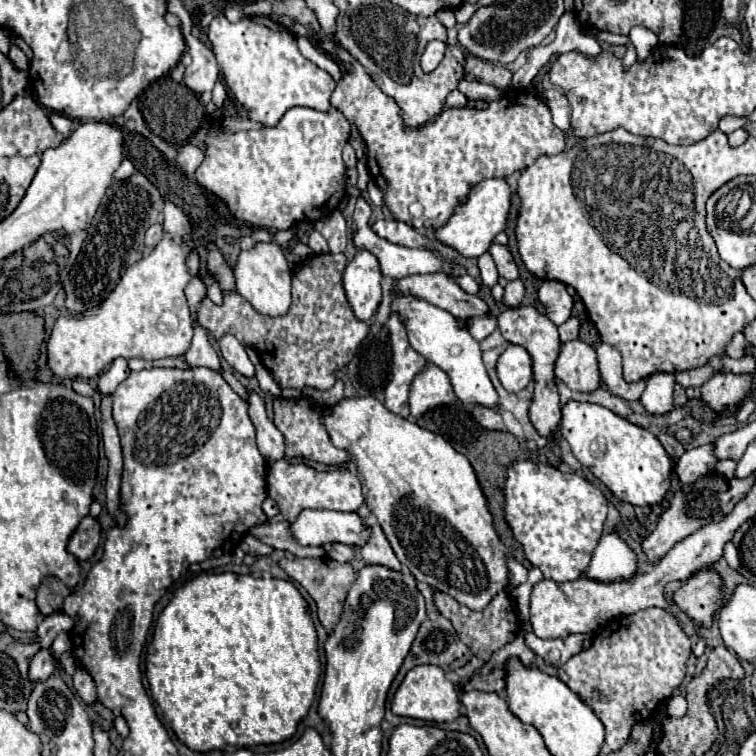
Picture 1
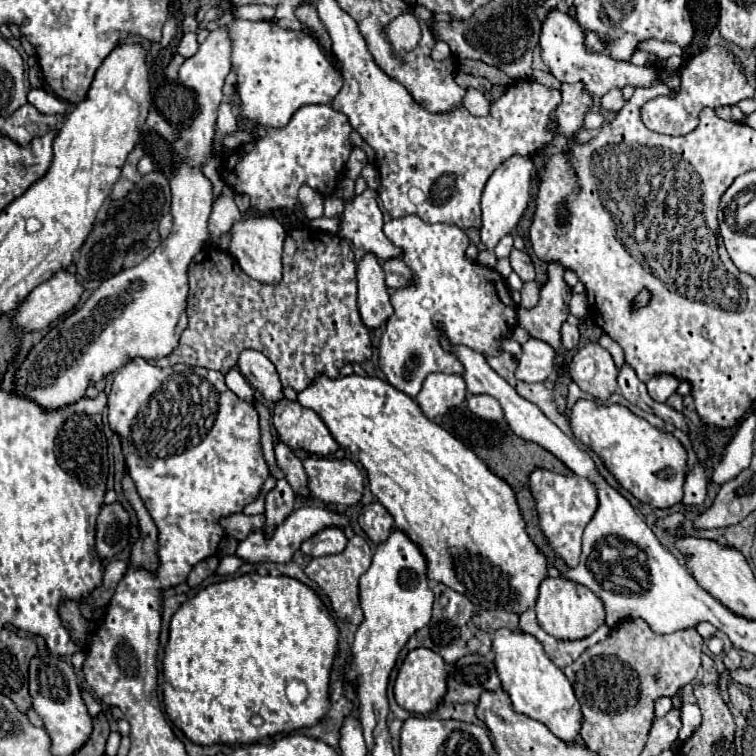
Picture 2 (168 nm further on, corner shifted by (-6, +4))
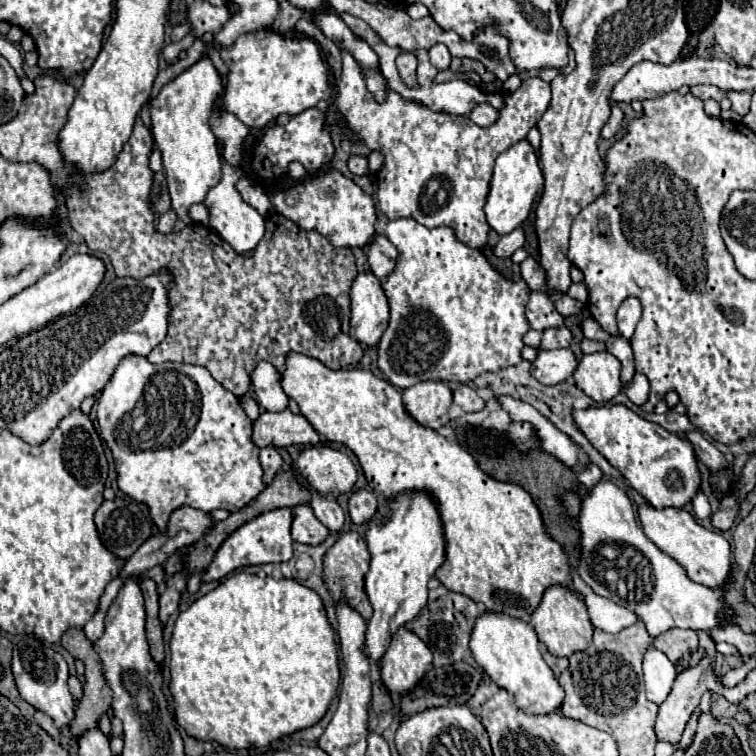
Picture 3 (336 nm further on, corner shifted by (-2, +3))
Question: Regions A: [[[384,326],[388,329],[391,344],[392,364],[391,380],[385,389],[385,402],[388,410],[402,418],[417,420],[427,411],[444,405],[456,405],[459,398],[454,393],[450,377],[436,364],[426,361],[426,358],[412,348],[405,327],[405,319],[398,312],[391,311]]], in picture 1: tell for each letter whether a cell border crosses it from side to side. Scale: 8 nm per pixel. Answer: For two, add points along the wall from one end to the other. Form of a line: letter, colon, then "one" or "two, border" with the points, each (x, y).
A: two, border (428, 362), (413, 378), (410, 385), (408, 395), (410, 417)

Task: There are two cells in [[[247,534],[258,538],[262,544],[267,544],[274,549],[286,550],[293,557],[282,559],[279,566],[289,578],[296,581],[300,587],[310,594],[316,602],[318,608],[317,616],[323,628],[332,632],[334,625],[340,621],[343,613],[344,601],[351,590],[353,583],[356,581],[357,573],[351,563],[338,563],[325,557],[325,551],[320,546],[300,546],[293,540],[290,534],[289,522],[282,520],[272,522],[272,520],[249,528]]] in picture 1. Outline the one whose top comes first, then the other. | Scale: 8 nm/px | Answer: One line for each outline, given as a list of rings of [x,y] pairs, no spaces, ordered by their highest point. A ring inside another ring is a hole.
[[[272,520],[249,528],[247,534],[258,538],[262,544],[267,544],[274,549],[286,550],[295,558],[322,558],[325,551],[320,546],[300,546],[290,534],[289,522]]]
[[[290,557],[282,559],[279,562],[279,566],[293,582],[296,581],[300,587],[310,594],[318,608],[317,616],[319,622],[326,631],[332,632],[334,625],[340,621],[342,616],[344,601],[348,596],[348,591],[351,590],[353,583],[356,581],[357,573],[351,563],[338,563],[337,560],[327,557]]]

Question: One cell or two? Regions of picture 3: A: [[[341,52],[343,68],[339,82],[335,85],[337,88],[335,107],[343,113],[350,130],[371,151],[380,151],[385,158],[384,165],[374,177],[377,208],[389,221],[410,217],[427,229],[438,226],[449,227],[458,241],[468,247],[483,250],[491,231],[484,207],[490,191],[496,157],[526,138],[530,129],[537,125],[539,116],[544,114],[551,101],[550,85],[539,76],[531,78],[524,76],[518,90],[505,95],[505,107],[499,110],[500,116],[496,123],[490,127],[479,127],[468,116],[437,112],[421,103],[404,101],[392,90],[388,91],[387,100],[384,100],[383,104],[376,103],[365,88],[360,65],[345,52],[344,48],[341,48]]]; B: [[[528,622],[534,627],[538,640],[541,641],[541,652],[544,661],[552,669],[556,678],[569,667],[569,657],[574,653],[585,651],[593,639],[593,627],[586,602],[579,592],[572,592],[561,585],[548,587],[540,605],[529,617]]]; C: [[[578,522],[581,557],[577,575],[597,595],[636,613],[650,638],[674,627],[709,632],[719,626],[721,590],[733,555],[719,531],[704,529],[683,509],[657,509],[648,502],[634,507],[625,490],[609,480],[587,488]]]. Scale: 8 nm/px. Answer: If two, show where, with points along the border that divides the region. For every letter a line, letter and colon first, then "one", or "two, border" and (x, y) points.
A: one
B: two, border (542, 645), (555, 656), (568, 658)
C: two, border (636, 507), (635, 515), (641, 529), (658, 547), (669, 554), (695, 582), (720, 590)

